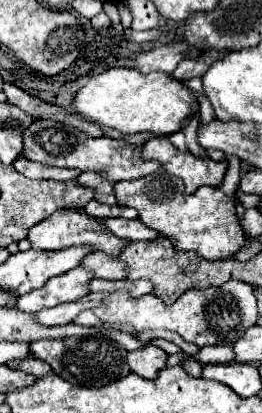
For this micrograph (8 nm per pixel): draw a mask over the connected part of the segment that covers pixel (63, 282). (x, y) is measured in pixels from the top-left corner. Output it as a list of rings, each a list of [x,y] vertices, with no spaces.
[[[76,267],[64,275],[52,277],[44,287],[34,289],[32,293],[26,293],[16,301],[16,309],[24,313],[36,313],[44,307],[54,307],[66,301],[76,301],[88,293],[88,281],[92,279],[92,273]]]

